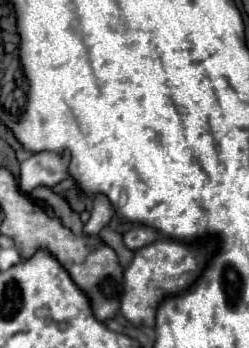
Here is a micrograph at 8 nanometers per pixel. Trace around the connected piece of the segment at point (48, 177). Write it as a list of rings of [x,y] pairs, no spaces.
[[[52,152],[32,154],[24,162],[20,162],[18,188],[24,194],[30,194],[38,186],[52,188],[54,184],[58,184],[64,178],[68,178],[66,156],[58,156]]]

